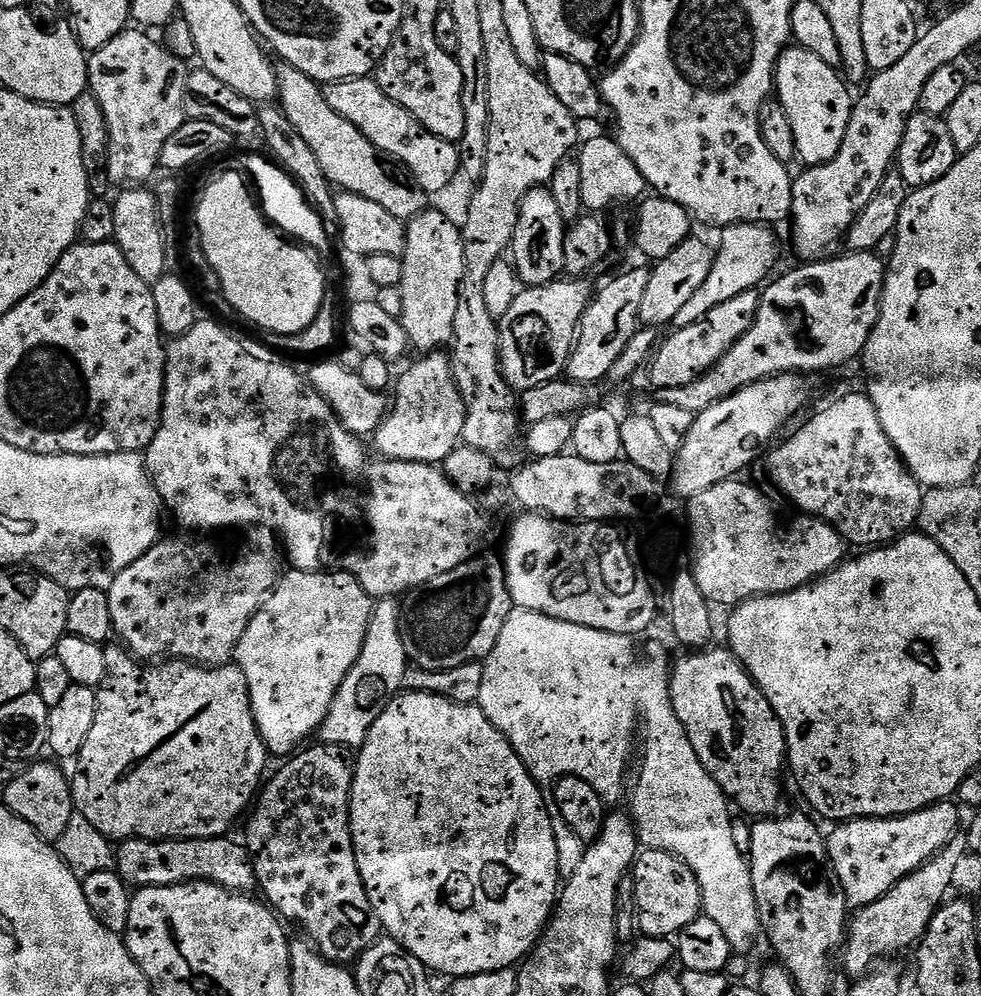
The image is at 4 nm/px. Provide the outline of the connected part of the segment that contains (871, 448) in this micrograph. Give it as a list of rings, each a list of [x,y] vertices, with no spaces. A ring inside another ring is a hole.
[[[863,391],[834,401],[798,429],[785,444],[779,444],[768,456],[768,476],[773,486],[796,507],[793,509],[820,516],[827,524],[833,524],[849,545],[857,544],[860,550],[871,550],[909,535],[917,527],[925,489],[897,455],[896,448],[882,430],[872,399]]]

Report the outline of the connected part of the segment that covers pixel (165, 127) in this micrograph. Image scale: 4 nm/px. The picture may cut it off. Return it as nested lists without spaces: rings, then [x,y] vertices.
[[[132,31],[119,32],[110,38],[110,42],[106,42],[106,46],[88,56],[88,91],[94,94],[94,98],[98,98],[98,104],[106,114],[106,126],[110,130],[106,176],[119,186],[147,185],[147,180],[151,181],[160,168],[162,146],[166,146],[170,134],[174,134],[174,130],[178,130],[178,126],[182,126],[186,119],[184,99],[189,65],[170,52],[159,39],[151,40],[147,31]]]

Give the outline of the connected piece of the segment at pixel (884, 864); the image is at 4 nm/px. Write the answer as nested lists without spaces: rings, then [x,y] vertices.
[[[955,799],[951,800],[939,800],[934,802],[928,808],[923,808],[922,810],[914,810],[914,814],[906,814],[905,816],[865,816],[863,820],[846,820],[835,825],[836,828],[832,833],[827,833],[826,836],[826,847],[828,849],[828,857],[832,863],[832,869],[836,871],[836,877],[842,882],[844,887],[844,893],[848,899],[849,905],[853,909],[859,910],[866,907],[870,902],[878,902],[878,898],[882,898],[882,894],[886,894],[886,890],[893,888],[895,884],[902,878],[906,878],[914,870],[918,870],[918,866],[922,866],[928,861],[930,857],[933,856],[938,850],[942,850],[949,841],[955,837],[962,828],[962,820],[960,824],[960,812],[962,813],[962,808]]]

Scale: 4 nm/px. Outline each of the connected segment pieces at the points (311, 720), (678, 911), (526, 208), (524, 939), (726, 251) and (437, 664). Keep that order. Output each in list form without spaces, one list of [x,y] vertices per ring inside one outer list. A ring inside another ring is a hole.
[[[339,570],[285,571],[260,605],[246,626],[246,634],[242,634],[238,642],[234,662],[242,674],[246,674],[254,718],[260,728],[260,736],[273,757],[291,757],[305,743],[303,740],[307,736],[315,737],[319,733],[330,710],[330,702],[334,702],[334,694],[338,694],[338,686],[342,686],[346,674],[350,674],[354,662],[360,657],[362,642],[372,621],[373,607],[373,597],[362,590],[350,573]]]
[[[653,848],[641,851],[630,874],[634,878],[636,922],[643,935],[675,937],[701,915],[698,878],[694,870],[674,854]]]
[[[551,187],[531,188],[521,198],[510,245],[510,263],[520,276],[521,285],[537,288],[565,275],[565,231],[566,222],[562,218],[562,210],[558,210],[558,205],[554,203]]]
[[[404,690],[392,699],[386,710],[382,710],[382,718],[370,726],[370,734],[366,734],[366,742],[359,748],[354,760],[352,797],[348,803],[350,834],[358,870],[362,874],[362,886],[366,886],[370,906],[374,906],[374,914],[378,914],[381,929],[433,973],[441,972],[447,978],[459,978],[512,968],[519,965],[539,942],[552,918],[552,909],[556,907],[562,887],[558,870],[558,842],[554,838],[545,793],[543,796],[540,792],[543,792],[541,785],[528,773],[513,750],[512,743],[493,726],[490,718],[476,704],[460,704],[447,696],[437,696],[435,692]]]
[[[756,223],[731,224],[721,231],[720,246],[713,255],[710,275],[697,293],[675,314],[671,327],[684,329],[700,321],[718,305],[736,298],[738,294],[753,291],[775,266],[778,258],[778,240],[769,225]]]
[[[481,554],[450,570],[450,574],[438,574],[422,586],[412,589],[403,597],[400,605],[400,633],[402,646],[409,661],[415,667],[428,670],[450,670],[454,666],[474,664],[483,661],[494,650],[502,626],[513,610],[512,598],[508,589],[508,578],[504,575],[504,561],[499,555]]]

